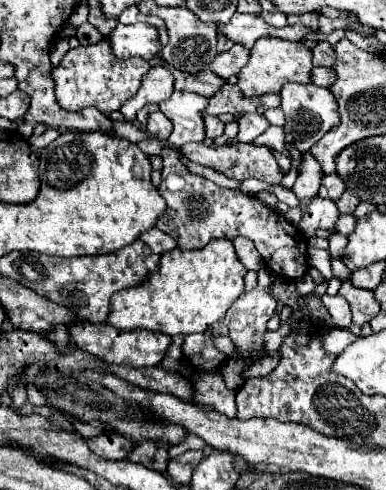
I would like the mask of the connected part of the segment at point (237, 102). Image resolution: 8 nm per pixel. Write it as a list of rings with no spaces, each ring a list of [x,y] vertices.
[[[224,85],[216,97],[210,97],[210,105],[208,105],[208,115],[222,115],[222,113],[232,113],[232,115],[242,115],[242,113],[264,113],[266,109],[274,109],[280,105],[280,95],[264,95],[264,97],[256,97],[256,99],[248,99],[242,95],[242,91],[238,89],[238,85]]]

